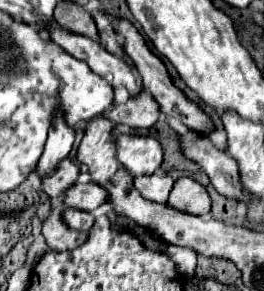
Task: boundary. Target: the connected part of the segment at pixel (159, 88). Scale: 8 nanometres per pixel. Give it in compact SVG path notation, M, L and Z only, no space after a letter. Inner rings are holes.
M116 17L116 19L114 19L114 29L116 29L116 33L124 39L124 51L126 51L126 53L130 55L130 59L134 61L134 65L136 65L136 69L138 69L138 73L140 73L140 79L142 79L142 87L152 93L152 97L158 101L162 113L166 113L168 117L178 119L180 123L184 123L186 127L190 127L190 129L194 129L194 131L204 131L204 129L210 131L210 129L212 129L212 121L204 115L204 111L198 109L198 105L194 105L192 101L188 101L188 99L184 97L184 93L174 87L174 83L172 83L172 79L170 79L170 75L168 75L164 63L146 47L144 37L136 31L136 27L134 27L130 21Z

